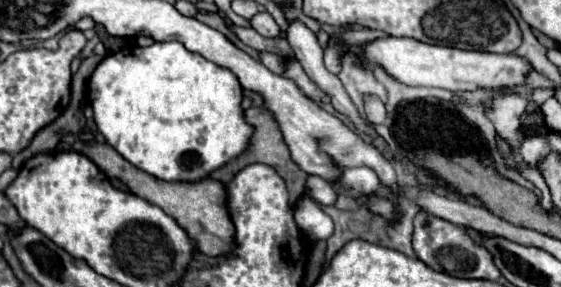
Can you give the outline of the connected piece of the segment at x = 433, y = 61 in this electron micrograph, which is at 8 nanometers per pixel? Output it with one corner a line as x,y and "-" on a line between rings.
376,38
370,44
362,44
362,58
370,64
384,68
394,80
406,86
436,86
446,90
500,90
518,86
532,70
530,62
516,54
490,54
490,52
466,52
450,46
424,44
412,38

